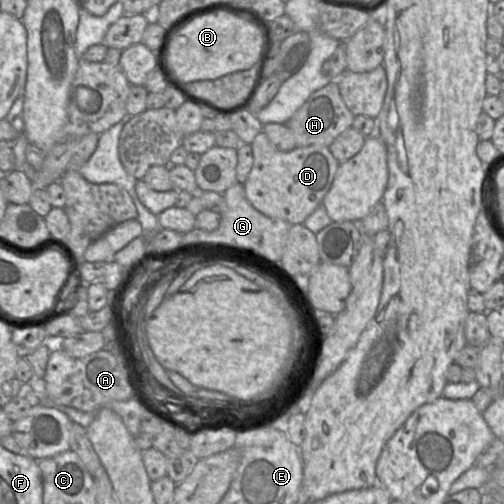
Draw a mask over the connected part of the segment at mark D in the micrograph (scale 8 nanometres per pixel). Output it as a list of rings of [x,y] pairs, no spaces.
[[[260,132],[251,143],[253,166],[243,187],[247,200],[263,215],[290,225],[303,224],[321,204],[331,188],[340,163],[325,146],[297,147],[288,152],[277,150],[267,135]]]

